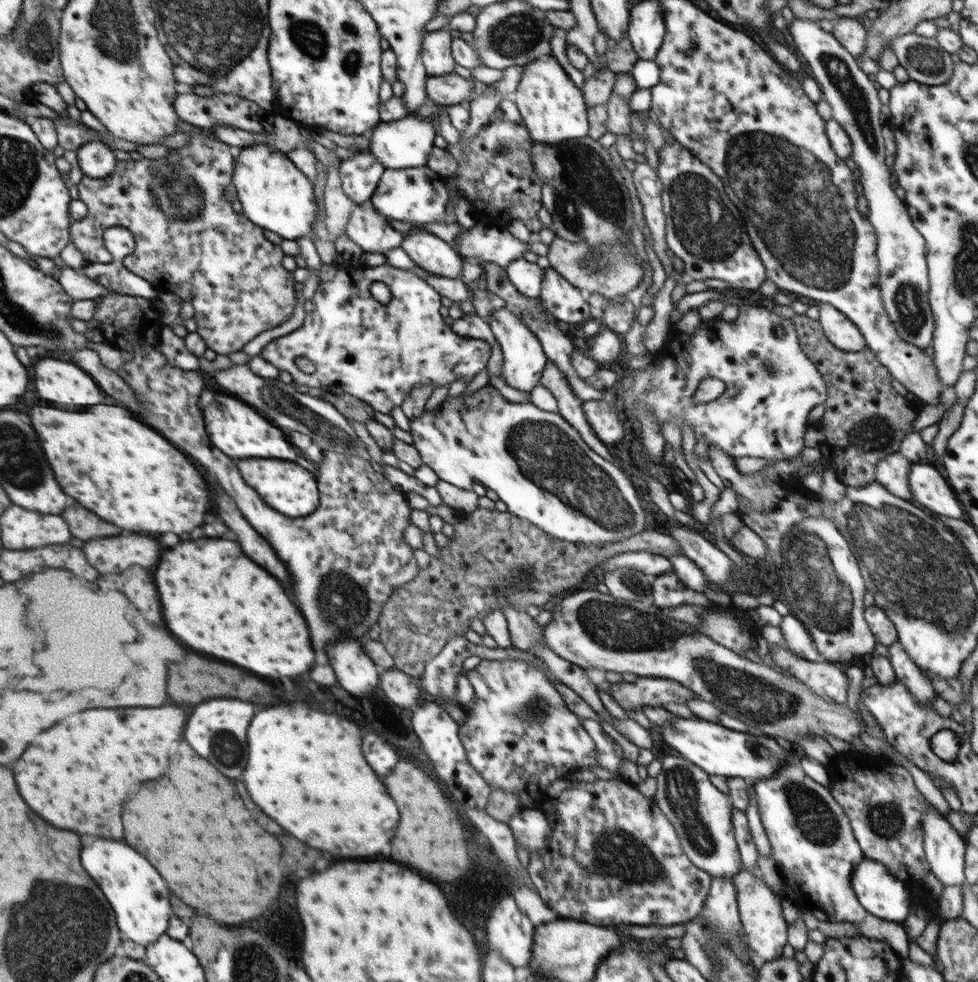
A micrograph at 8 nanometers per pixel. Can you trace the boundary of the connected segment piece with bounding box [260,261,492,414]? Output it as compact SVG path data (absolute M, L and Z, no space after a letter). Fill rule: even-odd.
M337 261L333 264L337 268L334 280L320 282L310 299L316 305L316 310L305 315L300 328L275 338L260 354L279 370L289 372L299 388L322 389L330 385L340 385L352 396L367 402L374 411L390 414L394 407L401 406L416 385L432 385L434 390L461 378L471 380L478 372L487 368L492 345L482 339L460 336L450 325L444 323L440 315L441 294L418 273L394 268L385 263L362 270L358 280L358 272L354 272L352 276L344 264L339 265ZM374 282L387 284L392 293L388 304L378 302L371 295L370 285ZM300 356L314 363L316 370L312 374L306 374L298 368L294 360Z

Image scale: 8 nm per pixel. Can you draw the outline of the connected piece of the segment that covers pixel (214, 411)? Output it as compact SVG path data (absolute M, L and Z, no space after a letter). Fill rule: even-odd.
M216 394L212 404L202 408L206 418L206 432L216 448L220 448L230 458L278 458L296 460L298 452L288 442L286 434L264 420L256 410L226 395Z

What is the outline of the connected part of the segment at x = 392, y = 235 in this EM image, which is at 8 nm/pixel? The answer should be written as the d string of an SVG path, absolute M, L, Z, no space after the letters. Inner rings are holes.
M355 204L350 214L345 234L364 252L379 252L400 247L403 235L396 231L384 215L380 215L371 205Z

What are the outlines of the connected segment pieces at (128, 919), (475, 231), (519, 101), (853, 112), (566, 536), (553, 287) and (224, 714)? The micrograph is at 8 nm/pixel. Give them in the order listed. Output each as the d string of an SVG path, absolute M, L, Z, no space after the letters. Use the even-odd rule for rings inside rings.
M94 840L80 852L82 866L96 880L100 890L110 900L121 932L121 940L131 940L147 946L156 942L168 930L170 922L170 892L158 870L134 848L120 840Z
M477 223L457 236L456 250L462 259L493 263L506 268L523 257L524 252L528 251L527 247L528 243L516 239L505 227Z
M554 52L540 55L523 66L520 82L509 99L517 104L533 142L554 146L564 140L582 138L589 134L588 107L583 92L561 67Z
M794 19L788 24L788 30L792 36L792 42L796 50L806 58L812 78L816 80L821 90L821 96L832 109L834 119L851 141L851 159L860 169L859 184L862 186L862 194L868 203L867 219L874 227L877 238L878 271L880 271L879 289L881 290L882 304L885 313L892 321L898 336L904 341L929 351L933 341L934 317L929 305L929 273L926 261L927 244L925 238L918 232L908 214L907 208L902 200L898 198L892 186L890 186L891 172L886 168L885 141L883 138L884 127L880 124L880 106L882 103L878 98L878 90L868 74L858 67L857 59L844 48L843 44L831 32L824 31L817 21L808 19Z
M485 385L475 392L466 395L458 395L448 397L434 410L425 411L422 416L409 419L410 433L413 436L414 448L420 453L423 464L428 465L439 476L439 480L445 480L454 486L472 490L474 482L478 480L486 489L494 490L499 496L499 499L506 504L508 511L515 514L517 517L534 522L536 526L542 528L549 535L556 536L562 540L568 540L568 543L584 543L589 545L600 546L606 543L621 541L628 537L640 534L646 526L646 513L640 506L640 497L635 491L635 486L630 481L630 478L623 469L604 457L601 457L597 452L594 452L581 437L581 434L559 413L545 412L536 408L530 403L511 403L508 401L498 389L492 385Z
M551 267L544 271L537 301L555 320L583 324L592 317L587 295Z
M210 700L204 704L198 704L194 708L194 712L190 714L188 722L186 722L186 730L184 736L188 740L188 744L206 760L210 760L212 764L216 764L216 768L228 776L228 778L236 778L242 776L244 766L246 766L246 734L250 726L252 717L255 715L252 710L252 704L240 702L240 700ZM210 736L214 740L214 744L210 744Z

